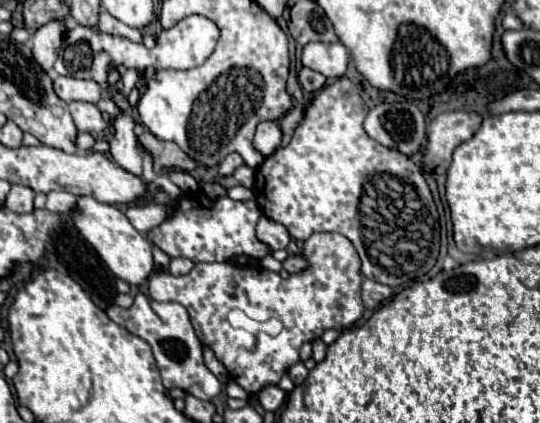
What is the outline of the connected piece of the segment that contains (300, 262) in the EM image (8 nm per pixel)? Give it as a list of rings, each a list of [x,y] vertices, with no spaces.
[[[289,256],[285,262],[283,262],[283,268],[287,270],[287,272],[299,272],[299,270],[303,270],[303,266],[307,266],[307,262],[305,262],[305,258],[303,256]]]

